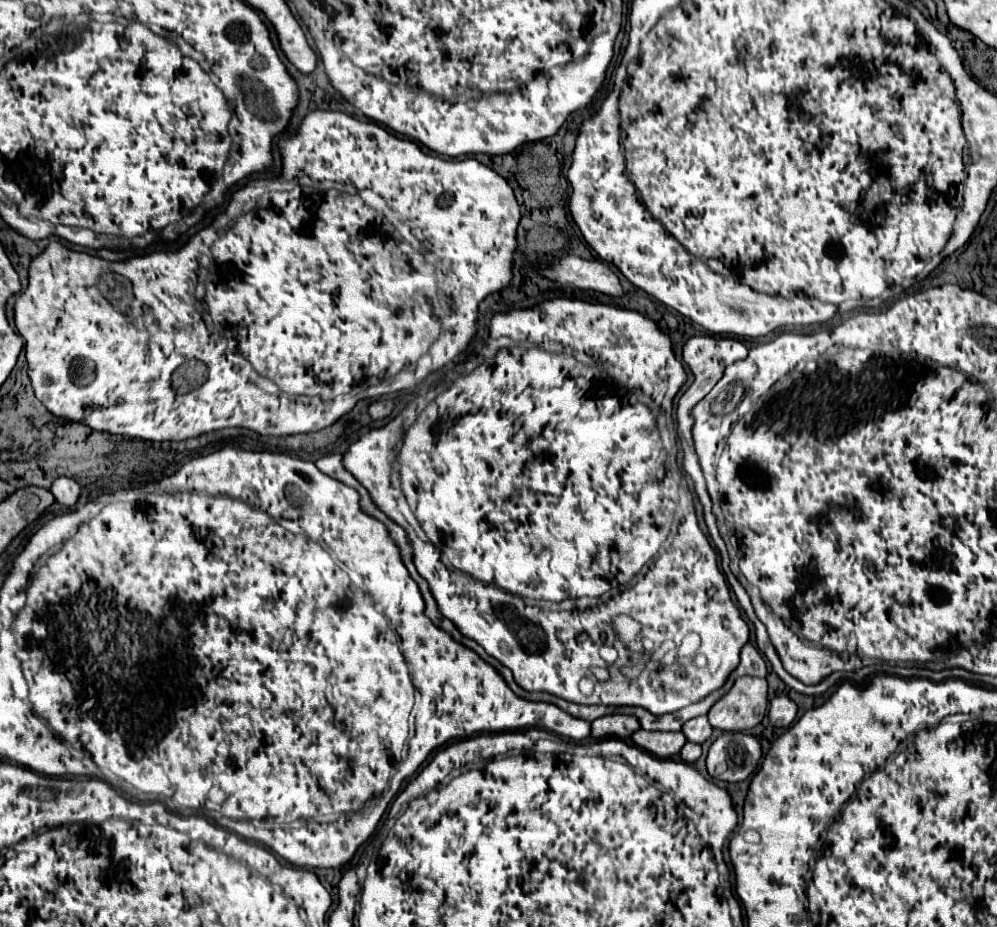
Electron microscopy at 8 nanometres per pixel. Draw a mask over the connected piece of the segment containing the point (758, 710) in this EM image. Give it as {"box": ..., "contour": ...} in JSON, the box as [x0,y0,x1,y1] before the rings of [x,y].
{"box":[709,677,767,731],"contour":[[[739,677],[709,711],[709,723],[721,731],[753,729],[767,713],[767,679]]]}

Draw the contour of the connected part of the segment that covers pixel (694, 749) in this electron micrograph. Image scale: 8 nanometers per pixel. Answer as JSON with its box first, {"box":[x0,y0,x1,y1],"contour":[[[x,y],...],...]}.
{"box":[681,743,701,763],"contour":[[[685,743],[685,747],[681,749],[681,759],[687,763],[695,763],[699,757],[701,757],[701,745]]]}

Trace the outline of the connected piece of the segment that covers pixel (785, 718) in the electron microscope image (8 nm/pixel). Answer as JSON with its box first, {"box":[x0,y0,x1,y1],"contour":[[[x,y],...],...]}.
{"box":[769,695,797,727],"contour":[[[787,695],[773,697],[769,703],[769,723],[775,727],[791,727],[797,717],[797,705]]]}

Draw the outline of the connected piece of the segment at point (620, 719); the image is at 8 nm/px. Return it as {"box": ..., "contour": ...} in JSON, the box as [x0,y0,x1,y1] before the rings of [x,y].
{"box":[591,715,639,739],"contour":[[[605,715],[591,723],[593,737],[619,737],[627,739],[639,729],[639,721],[633,715]]]}

